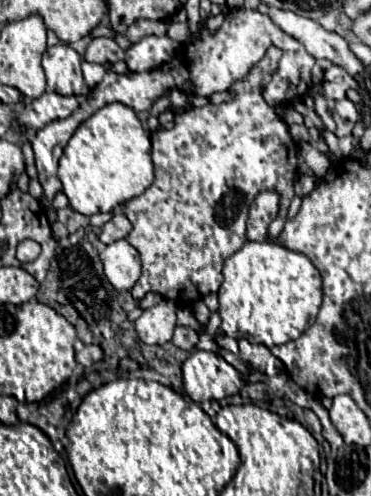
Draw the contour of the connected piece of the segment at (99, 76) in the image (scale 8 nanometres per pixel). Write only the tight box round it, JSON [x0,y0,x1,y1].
[81,60,106,95]

